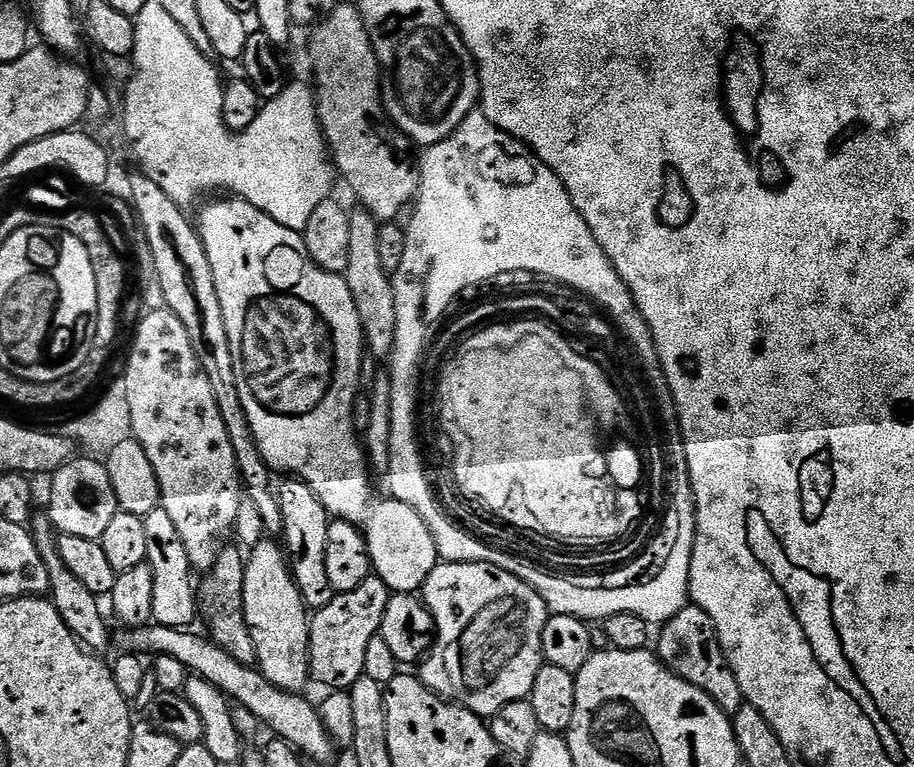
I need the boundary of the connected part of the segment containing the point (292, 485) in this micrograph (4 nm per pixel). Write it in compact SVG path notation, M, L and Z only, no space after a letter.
M288 478L285 481L285 484L281 483L278 488L282 518L284 519L282 540L290 553L291 559L293 561L296 559L298 563L304 564L301 566L300 572L298 568L298 583L300 593L304 596L305 605L309 609L319 610L325 608L338 594L330 586L330 582L326 578L326 570L322 566L316 566L316 569L312 572L311 566L308 565L314 563L315 560L317 563L318 558L323 557L324 547L326 546L326 530L330 523L330 517L326 506L322 506L318 494L314 494L314 490L310 490L308 484L295 478Z

